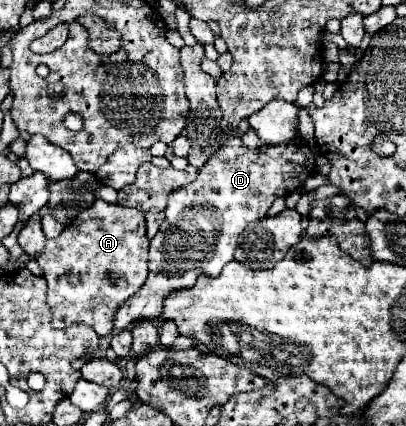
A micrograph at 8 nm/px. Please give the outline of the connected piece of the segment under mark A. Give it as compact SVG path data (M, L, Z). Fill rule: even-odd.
M96 200L90 208L78 214L72 224L54 240L46 240L46 248L38 258L48 282L48 306L52 310L54 328L66 328L70 324L86 324L94 328L98 336L114 332L114 312L142 288L148 274L148 238L144 226L144 214L134 208Z

